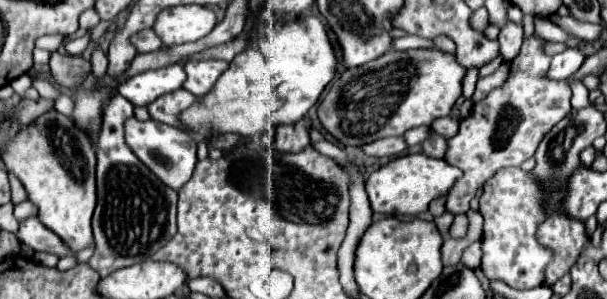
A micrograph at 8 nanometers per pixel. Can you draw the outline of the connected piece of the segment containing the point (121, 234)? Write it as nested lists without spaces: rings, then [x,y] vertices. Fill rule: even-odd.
[[[114,95],[102,113],[100,137],[96,141],[96,185],[102,205],[102,215],[92,223],[102,227],[102,277],[114,269],[150,259],[176,233],[176,191],[164,185],[126,145],[124,121],[132,117],[134,105],[122,95]]]

